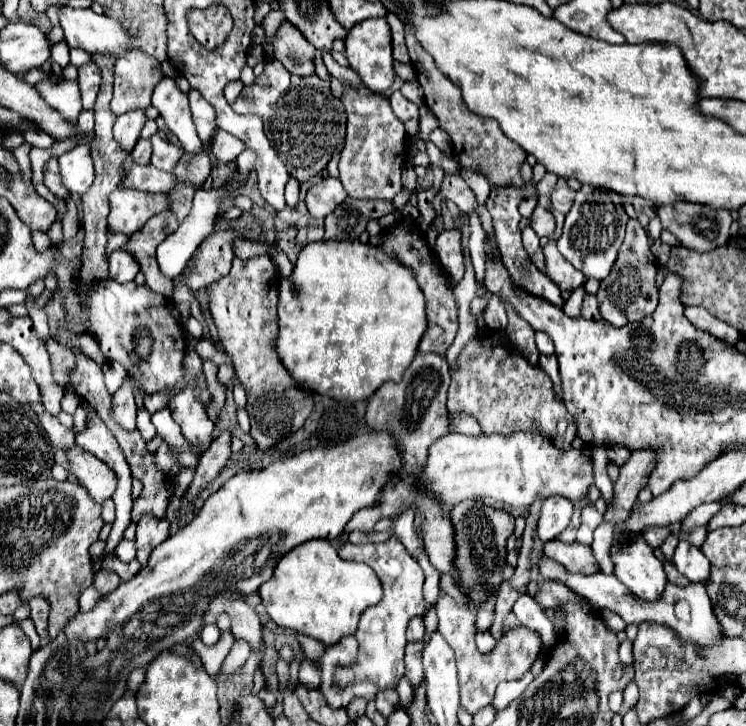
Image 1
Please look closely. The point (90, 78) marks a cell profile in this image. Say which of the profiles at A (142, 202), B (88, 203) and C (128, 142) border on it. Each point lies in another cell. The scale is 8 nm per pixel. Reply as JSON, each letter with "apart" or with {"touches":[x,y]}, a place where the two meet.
{"A":"apart","B":{"touches":[99,84]},"C":"apart"}

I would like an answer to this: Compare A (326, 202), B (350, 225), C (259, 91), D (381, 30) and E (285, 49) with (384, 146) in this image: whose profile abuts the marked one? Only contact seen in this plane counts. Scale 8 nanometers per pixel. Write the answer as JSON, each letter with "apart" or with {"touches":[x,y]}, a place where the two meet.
{"A":{"touches":[343,187]},"B":{"touches":[363,199]},"C":{"touches":[345,125]},"D":{"touches":[374,92]},"E":"apart"}

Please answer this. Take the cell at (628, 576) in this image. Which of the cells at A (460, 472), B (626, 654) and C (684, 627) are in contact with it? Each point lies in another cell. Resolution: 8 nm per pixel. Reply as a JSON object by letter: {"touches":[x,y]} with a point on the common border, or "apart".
{"A":"apart","B":"apart","C":{"touches":[635,594]}}

